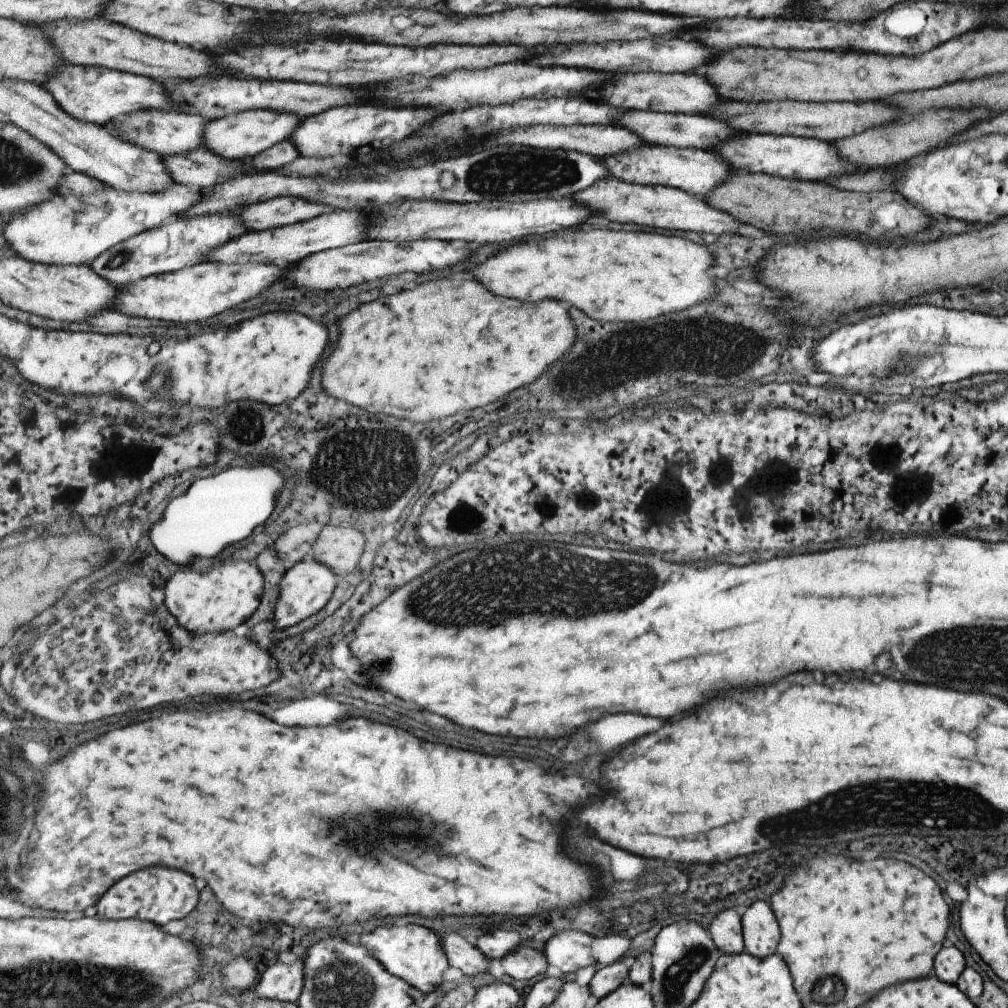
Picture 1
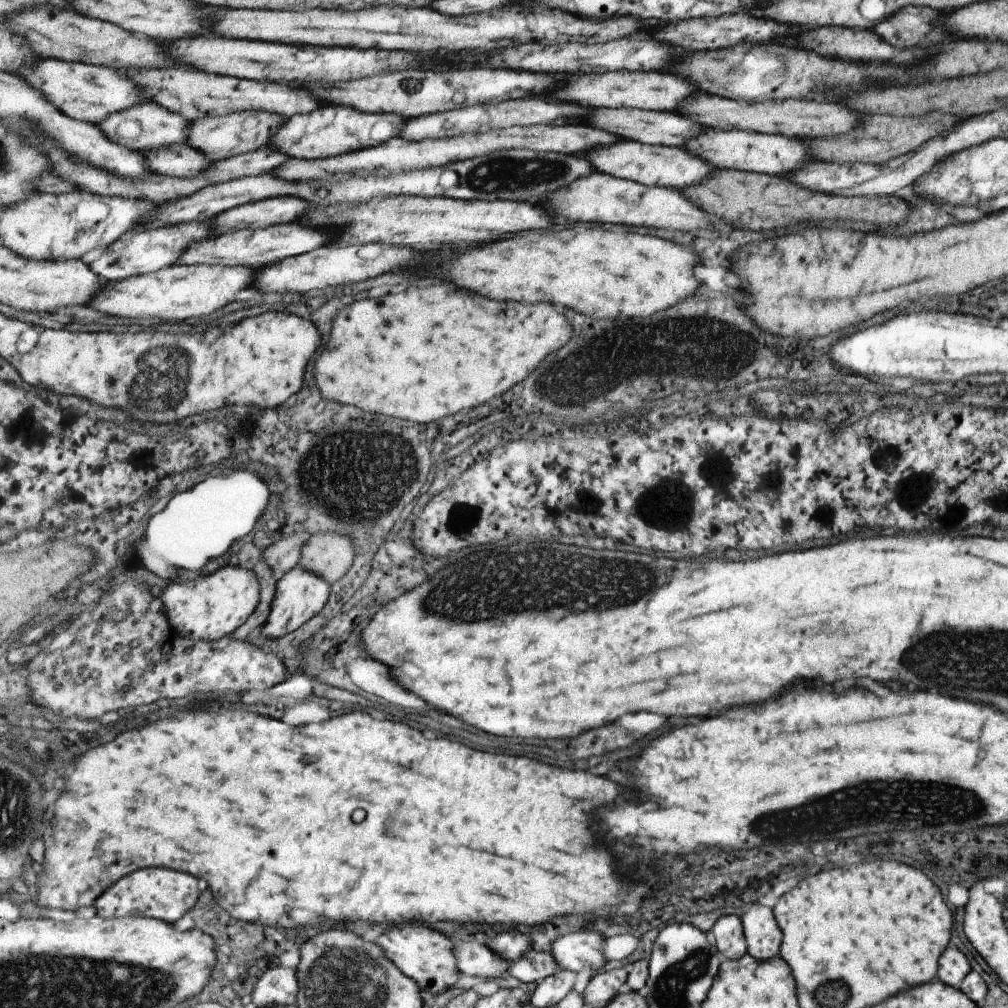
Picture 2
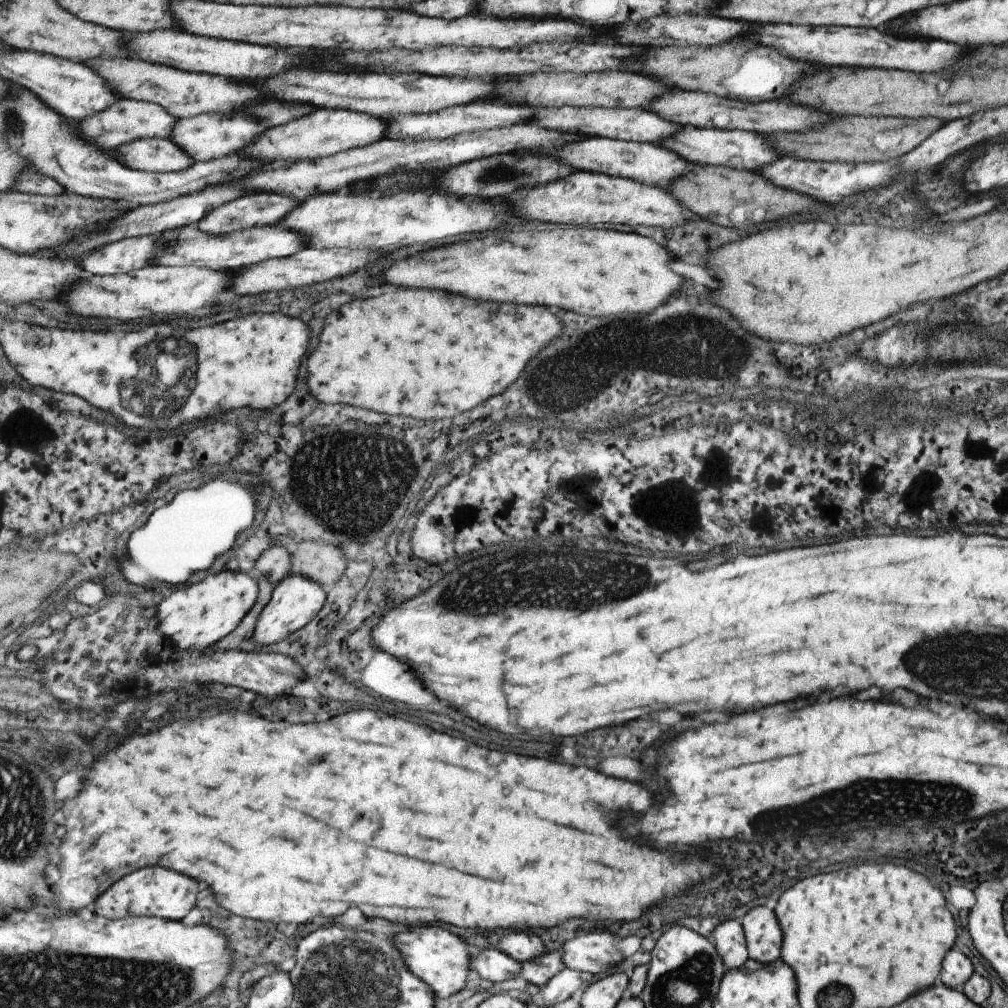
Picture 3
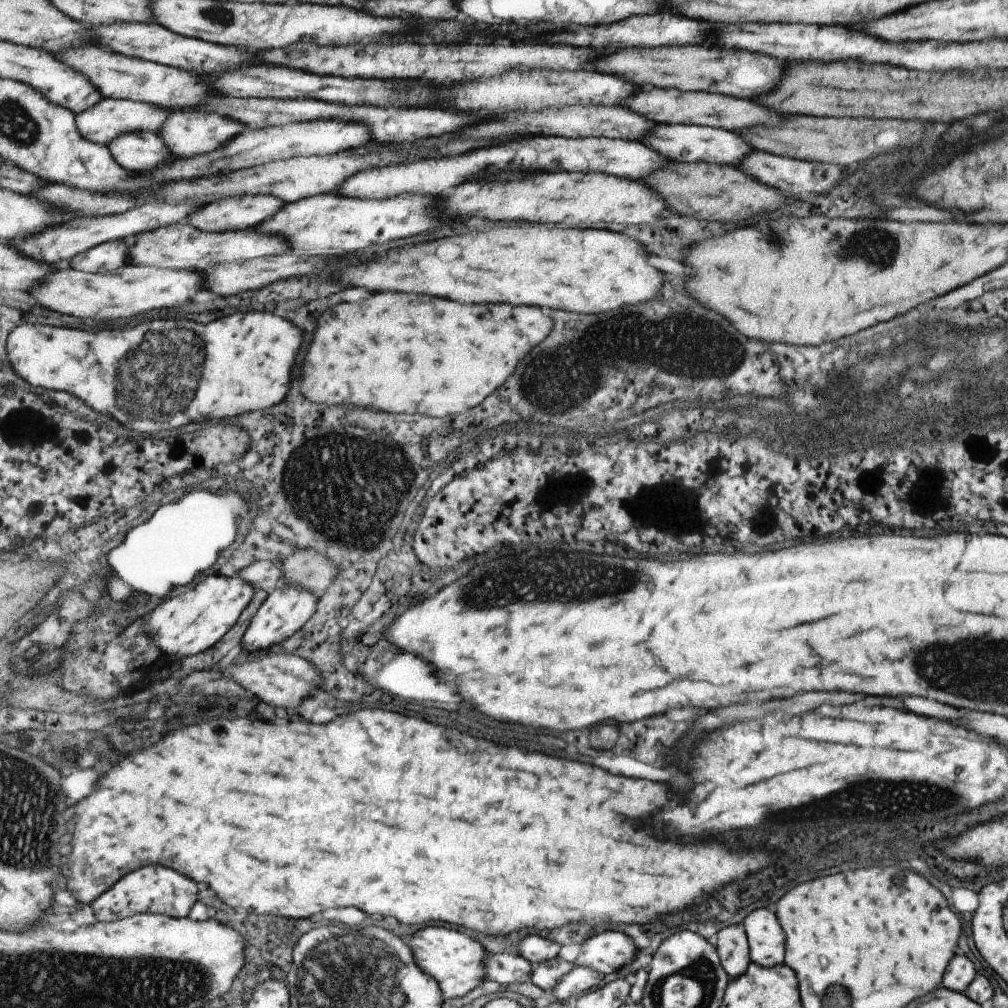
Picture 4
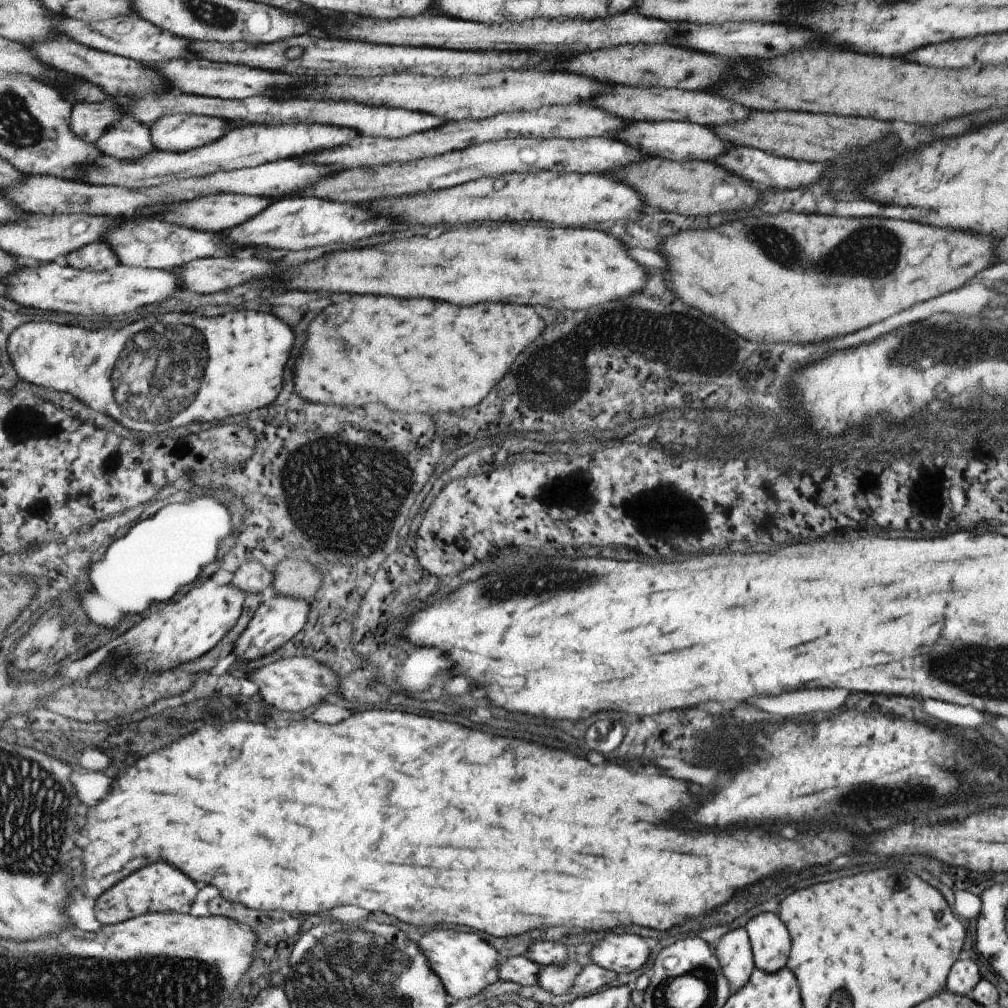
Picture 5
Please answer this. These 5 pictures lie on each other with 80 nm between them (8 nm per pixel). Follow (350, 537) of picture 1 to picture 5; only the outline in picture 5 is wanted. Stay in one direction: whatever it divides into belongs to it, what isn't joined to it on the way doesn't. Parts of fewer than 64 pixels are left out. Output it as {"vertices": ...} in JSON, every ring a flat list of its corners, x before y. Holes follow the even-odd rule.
{"vertices":[[285,559,273,568,274,579,268,595,315,600,321,588,323,574,319,568,301,559]]}

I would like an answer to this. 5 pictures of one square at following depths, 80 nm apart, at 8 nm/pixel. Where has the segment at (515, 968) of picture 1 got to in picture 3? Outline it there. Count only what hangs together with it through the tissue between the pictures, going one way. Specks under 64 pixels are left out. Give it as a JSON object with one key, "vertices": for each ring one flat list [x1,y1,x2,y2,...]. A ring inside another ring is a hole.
{"vertices":[[561,950,551,951,542,957,524,962,519,976,527,982,544,987,555,975,567,968]]}

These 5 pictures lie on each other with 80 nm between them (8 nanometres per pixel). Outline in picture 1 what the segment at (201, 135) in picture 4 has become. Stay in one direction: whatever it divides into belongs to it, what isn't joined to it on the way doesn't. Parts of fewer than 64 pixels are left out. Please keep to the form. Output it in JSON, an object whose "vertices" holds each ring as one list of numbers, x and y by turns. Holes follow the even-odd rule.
{"vertices":[[251,110,241,112,229,118,213,119,206,122,204,130,204,148,223,156,227,160,243,161,245,156,252,157,291,136,291,132,299,126,299,118,295,114,273,112,273,110]]}

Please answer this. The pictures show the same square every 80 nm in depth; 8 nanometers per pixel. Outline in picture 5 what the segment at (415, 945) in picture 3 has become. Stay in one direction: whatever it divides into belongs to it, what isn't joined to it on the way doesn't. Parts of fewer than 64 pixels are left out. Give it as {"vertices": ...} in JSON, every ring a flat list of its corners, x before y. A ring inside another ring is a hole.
{"vertices":[[437,928,419,941,422,951,428,956,433,970,441,977,452,1000,463,1000,480,995,500,979,503,956,500,950,485,942,477,932,459,932]]}

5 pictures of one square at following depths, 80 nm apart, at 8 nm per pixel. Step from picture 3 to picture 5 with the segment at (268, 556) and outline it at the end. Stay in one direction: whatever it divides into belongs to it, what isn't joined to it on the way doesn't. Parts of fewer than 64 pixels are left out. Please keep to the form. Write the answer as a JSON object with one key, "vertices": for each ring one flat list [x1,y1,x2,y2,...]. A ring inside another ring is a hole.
{"vertices":[[249,561,234,571,231,584,246,593,264,593,268,595,274,579,273,571,266,569,257,561]]}

